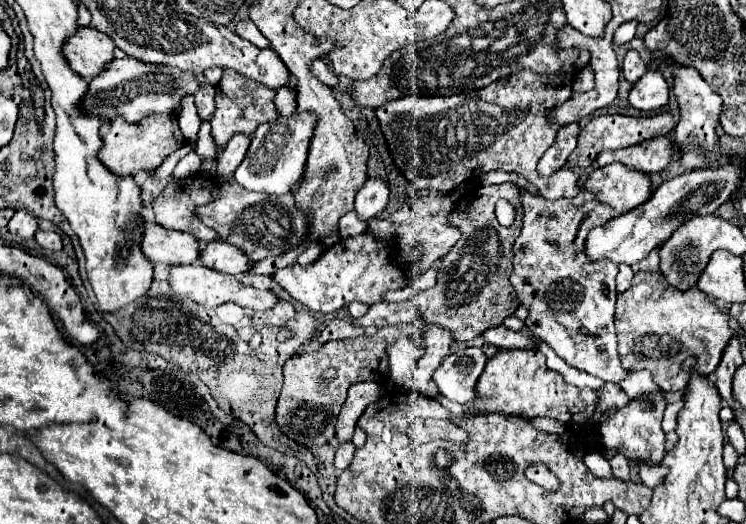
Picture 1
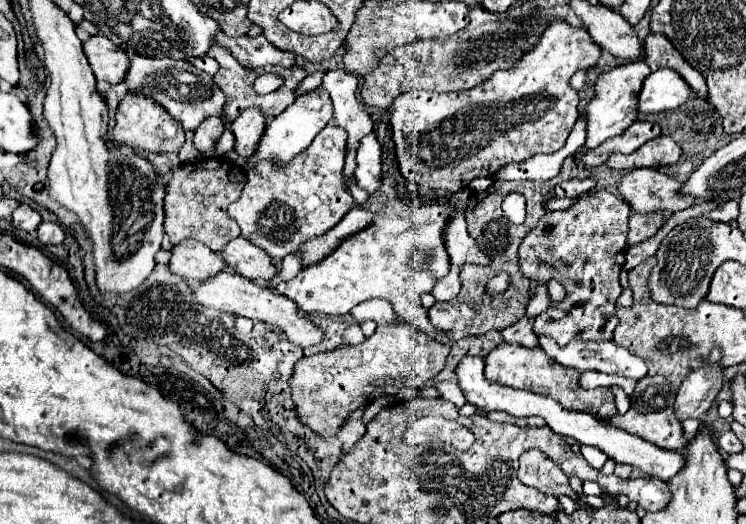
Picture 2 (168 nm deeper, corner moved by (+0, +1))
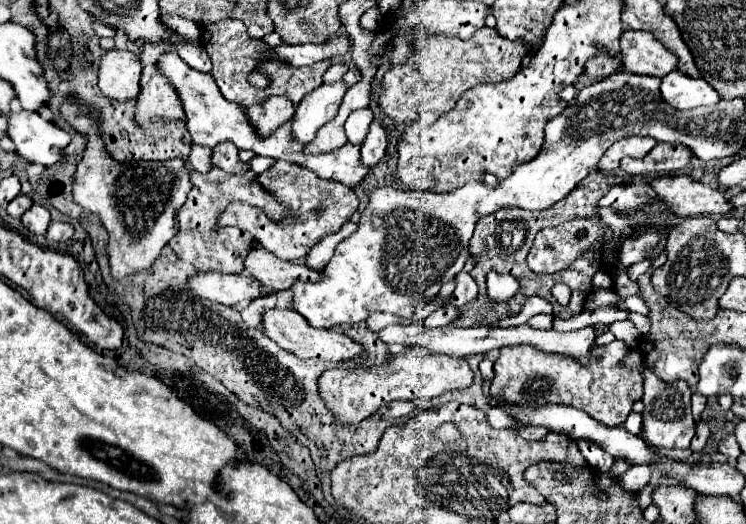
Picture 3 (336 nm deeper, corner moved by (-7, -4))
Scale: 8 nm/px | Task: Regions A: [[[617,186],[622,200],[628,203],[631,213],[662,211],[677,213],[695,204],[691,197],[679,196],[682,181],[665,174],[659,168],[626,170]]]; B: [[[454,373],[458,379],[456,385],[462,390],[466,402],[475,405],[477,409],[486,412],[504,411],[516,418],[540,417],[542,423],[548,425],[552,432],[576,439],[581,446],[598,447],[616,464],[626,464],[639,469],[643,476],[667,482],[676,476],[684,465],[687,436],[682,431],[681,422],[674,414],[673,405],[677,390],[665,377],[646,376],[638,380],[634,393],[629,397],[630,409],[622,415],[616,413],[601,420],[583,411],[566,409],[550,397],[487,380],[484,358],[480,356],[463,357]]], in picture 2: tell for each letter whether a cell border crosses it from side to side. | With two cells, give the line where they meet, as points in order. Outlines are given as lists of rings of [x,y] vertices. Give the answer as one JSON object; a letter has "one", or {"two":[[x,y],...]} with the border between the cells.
{"A":"one","B":{"two":[[604,421],[640,436],[657,446],[683,453]]}}

